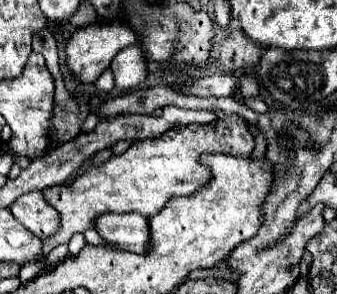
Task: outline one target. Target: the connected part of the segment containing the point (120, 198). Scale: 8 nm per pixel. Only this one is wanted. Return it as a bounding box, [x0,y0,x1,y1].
[41,114,255,256]

